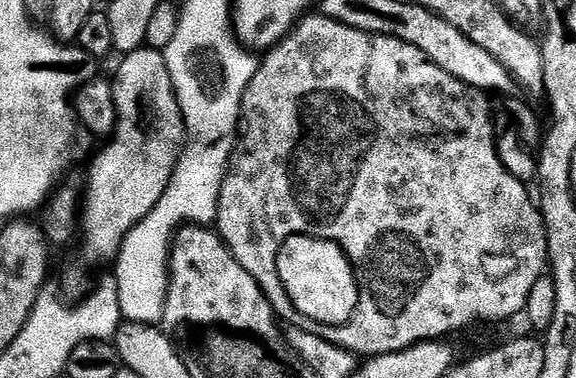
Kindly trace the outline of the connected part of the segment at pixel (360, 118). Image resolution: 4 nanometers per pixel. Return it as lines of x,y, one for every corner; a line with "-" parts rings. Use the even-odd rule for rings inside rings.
325,16
317,17
303,17
281,42
265,51
264,57
259,61
256,76
252,76
244,92
242,121
220,188
216,223
218,235
226,242
232,256
236,256
248,276
252,276
252,280
260,284
264,296
268,296
275,314
283,323
304,332
312,332
316,336
324,336
324,340
332,340
332,344
351,350
359,356
400,352
418,342
445,339
450,336
446,334
454,334
473,322
502,322
505,318
521,315
528,304
532,286
548,270
544,220
535,195
526,191
529,190
527,183
516,180
516,176
512,176
512,172
508,172
508,168
504,168
500,160
498,138
494,134
494,110
486,99
487,95
456,80
456,76
432,64
432,60
428,60
428,56
424,56
420,48
404,40
357,30
-
293,234
309,234
335,242
351,262
360,289
359,304
355,314
342,326
322,324
304,316
284,288
280,273
277,272
277,254
282,242

